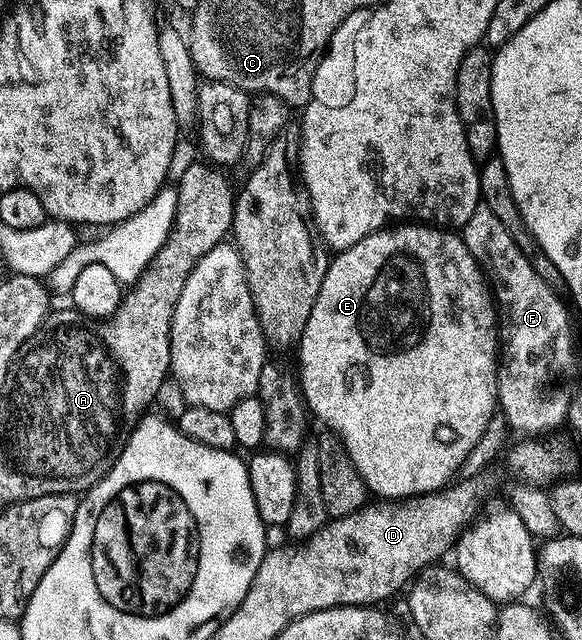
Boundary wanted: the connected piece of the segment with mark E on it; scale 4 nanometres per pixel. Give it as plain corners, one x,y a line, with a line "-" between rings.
399,223
394,227
384,227
375,233
370,233
365,239
361,239
357,243
353,243
353,247
338,250
330,258
327,270
325,271
325,279
321,283
321,291
317,291
317,303
313,303
313,311
309,311
309,323
305,323
305,331
301,335
301,339
297,343
299,349
299,369
297,365
297,376
303,391
303,399
307,403
307,408
319,421
327,424
326,428
330,432
336,434
343,440
345,447
349,451
349,455
353,459
353,463
357,467
357,471
361,475
368,490
372,494
375,493
379,499
411,499
416,495
428,495
436,491
442,490
458,474
462,464
465,463
466,456
472,450
473,445
481,439
482,433
485,431
486,424
489,423
490,417
497,412
497,350
499,347
499,331
497,328
497,310
493,300
493,294
487,284
487,278
484,277
479,264
475,262
475,256
469,251
469,247
465,247
462,236
458,232
448,231
443,227
432,227
427,223

